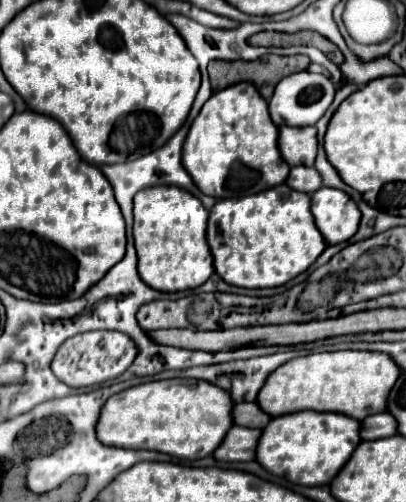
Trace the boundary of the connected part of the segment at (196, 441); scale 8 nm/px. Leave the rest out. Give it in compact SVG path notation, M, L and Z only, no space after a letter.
M165 379L129 387L101 407L101 419L97 421L97 439L103 445L123 449L149 449L177 459L203 459L217 449L229 423L231 399L219 387L193 379Z

